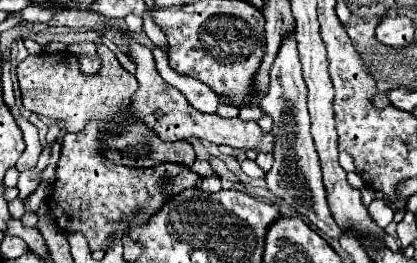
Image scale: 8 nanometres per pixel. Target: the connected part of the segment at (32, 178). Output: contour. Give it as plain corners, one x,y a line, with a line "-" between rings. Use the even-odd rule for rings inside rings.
44,145
36,167
20,173
20,179
18,179
18,185
16,185
18,191
20,191
20,193
18,193
18,199
20,199
20,201
26,201
26,199
36,191
36,187
38,187
38,183
40,183
40,173
42,173
44,167
48,165
48,161
50,161
50,149
48,149
48,145

